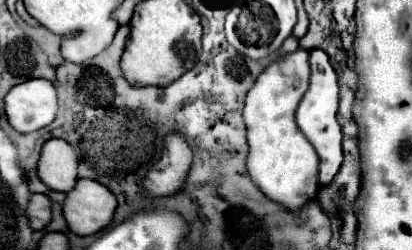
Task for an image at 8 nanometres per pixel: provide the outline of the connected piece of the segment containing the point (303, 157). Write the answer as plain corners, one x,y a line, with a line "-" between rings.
296,50
274,60
254,82
246,94
244,122
248,128
248,174
264,190
268,198
288,206
288,210
298,210
308,198
318,194
318,164
320,158
308,138
300,132
294,114
296,108
308,90
310,64
308,52

